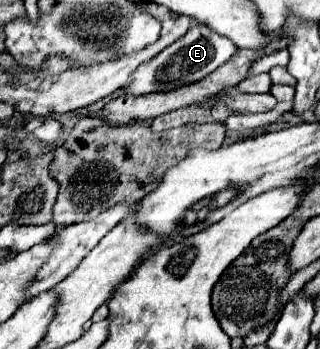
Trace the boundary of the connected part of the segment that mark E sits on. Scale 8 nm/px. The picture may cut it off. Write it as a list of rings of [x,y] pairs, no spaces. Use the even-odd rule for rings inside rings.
[[[195,23],[181,39],[171,43],[167,49],[163,49],[151,61],[137,67],[135,73],[131,75],[133,81],[121,89],[125,91],[125,95],[147,95],[147,93],[173,91],[187,83],[195,83],[195,81],[201,81],[203,77],[211,75],[217,67],[221,67],[225,61],[229,61],[235,53],[237,53],[237,47],[231,43],[231,39],[217,35],[207,25]]]

